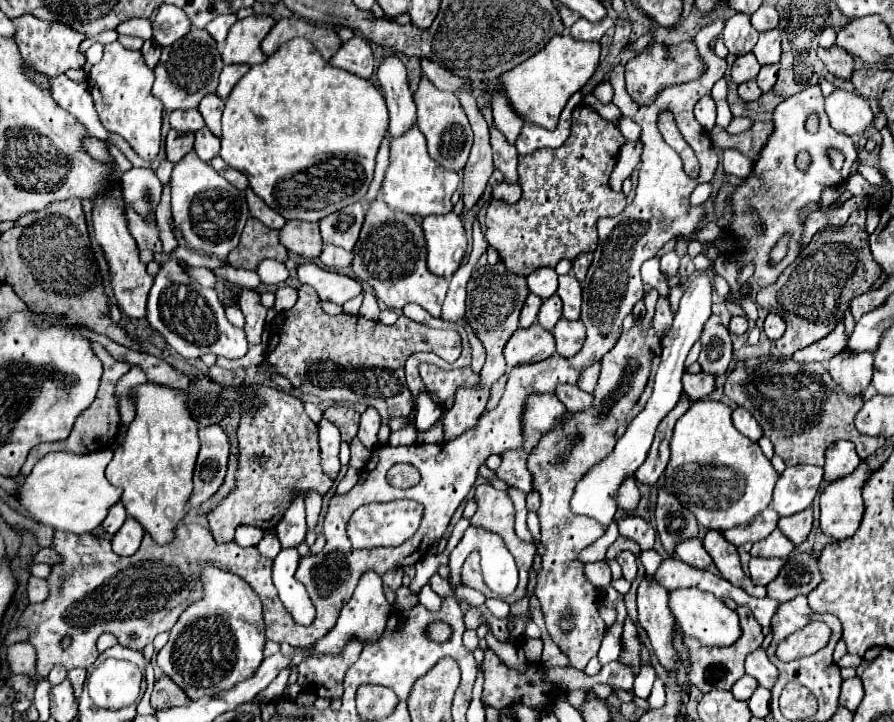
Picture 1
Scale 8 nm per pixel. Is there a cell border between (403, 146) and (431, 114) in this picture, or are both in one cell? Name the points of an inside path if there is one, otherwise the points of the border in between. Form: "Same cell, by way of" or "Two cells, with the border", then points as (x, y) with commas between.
Two cells, with the border (417, 126), (426, 138), (430, 157), (444, 167), (444, 169), (457, 172)

